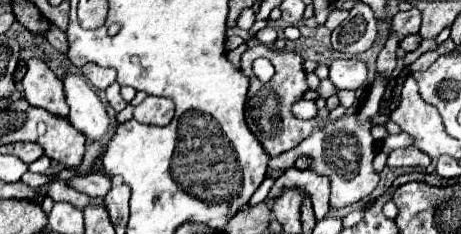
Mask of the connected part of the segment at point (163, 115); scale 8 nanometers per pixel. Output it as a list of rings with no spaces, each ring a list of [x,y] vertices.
[[[146,97],[138,107],[134,107],[134,119],[138,123],[168,125],[174,117],[174,103],[166,97]]]

